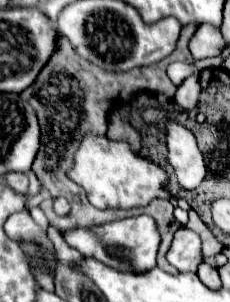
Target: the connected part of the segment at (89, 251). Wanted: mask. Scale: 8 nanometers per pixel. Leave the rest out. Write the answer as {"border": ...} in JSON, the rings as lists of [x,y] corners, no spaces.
{"border":[[[138,215],[138,217],[126,217],[120,221],[94,225],[94,227],[76,227],[66,229],[62,233],[62,239],[78,249],[84,257],[92,257],[112,269],[128,271],[128,273],[146,273],[156,267],[156,253],[160,245],[160,233],[156,229],[156,221],[150,215]]]}

